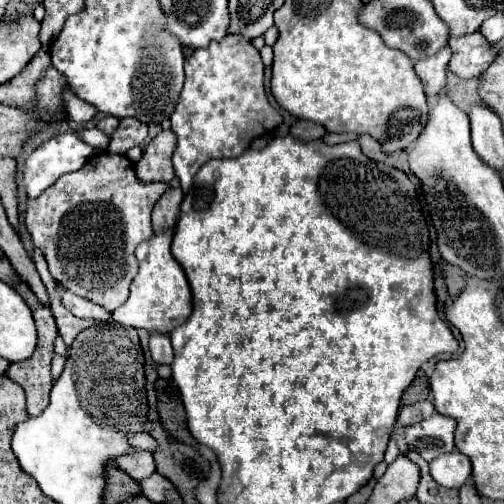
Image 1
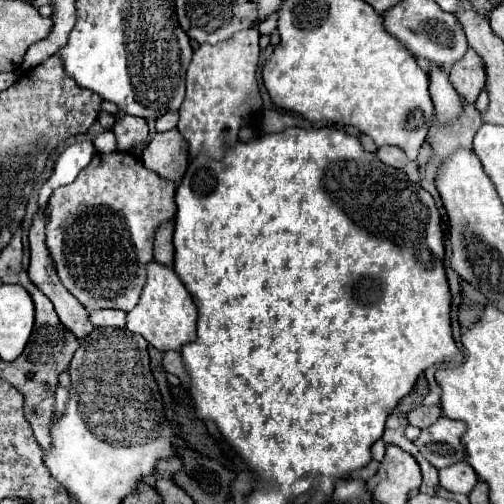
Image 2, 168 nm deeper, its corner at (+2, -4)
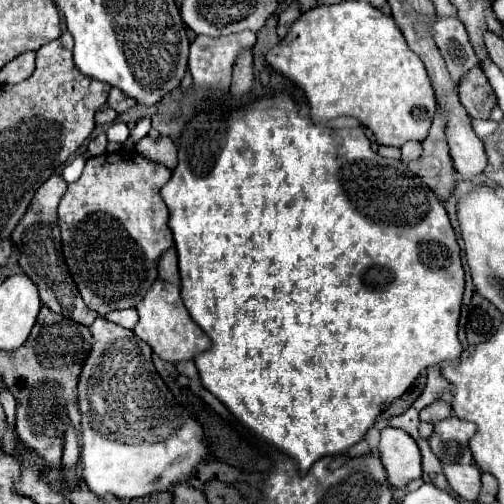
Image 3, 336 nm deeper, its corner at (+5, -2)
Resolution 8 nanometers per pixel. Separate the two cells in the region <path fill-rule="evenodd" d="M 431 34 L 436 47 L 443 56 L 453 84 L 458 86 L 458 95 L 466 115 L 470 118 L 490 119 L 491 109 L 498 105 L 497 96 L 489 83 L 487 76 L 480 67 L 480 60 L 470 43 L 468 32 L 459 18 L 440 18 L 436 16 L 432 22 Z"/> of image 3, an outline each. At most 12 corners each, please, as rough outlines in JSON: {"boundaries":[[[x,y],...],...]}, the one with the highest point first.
{"boundaries":[[[436,16],[431,34],[453,84],[481,64],[463,22]],[[481,67],[458,85],[470,118],[490,119],[497,96]]]}

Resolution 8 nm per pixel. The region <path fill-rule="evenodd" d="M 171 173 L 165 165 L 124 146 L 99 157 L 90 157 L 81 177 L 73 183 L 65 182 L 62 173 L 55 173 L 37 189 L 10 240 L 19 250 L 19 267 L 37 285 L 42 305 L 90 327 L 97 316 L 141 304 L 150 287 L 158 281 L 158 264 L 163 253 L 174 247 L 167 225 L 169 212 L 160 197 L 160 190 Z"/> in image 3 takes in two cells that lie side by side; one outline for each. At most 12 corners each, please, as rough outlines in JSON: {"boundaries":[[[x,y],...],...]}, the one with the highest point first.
{"boundaries":[[[122,147],[58,206],[98,316],[136,308],[174,247],[172,170]],[[62,173],[35,192],[10,240],[42,305],[90,327],[62,255]]]}

